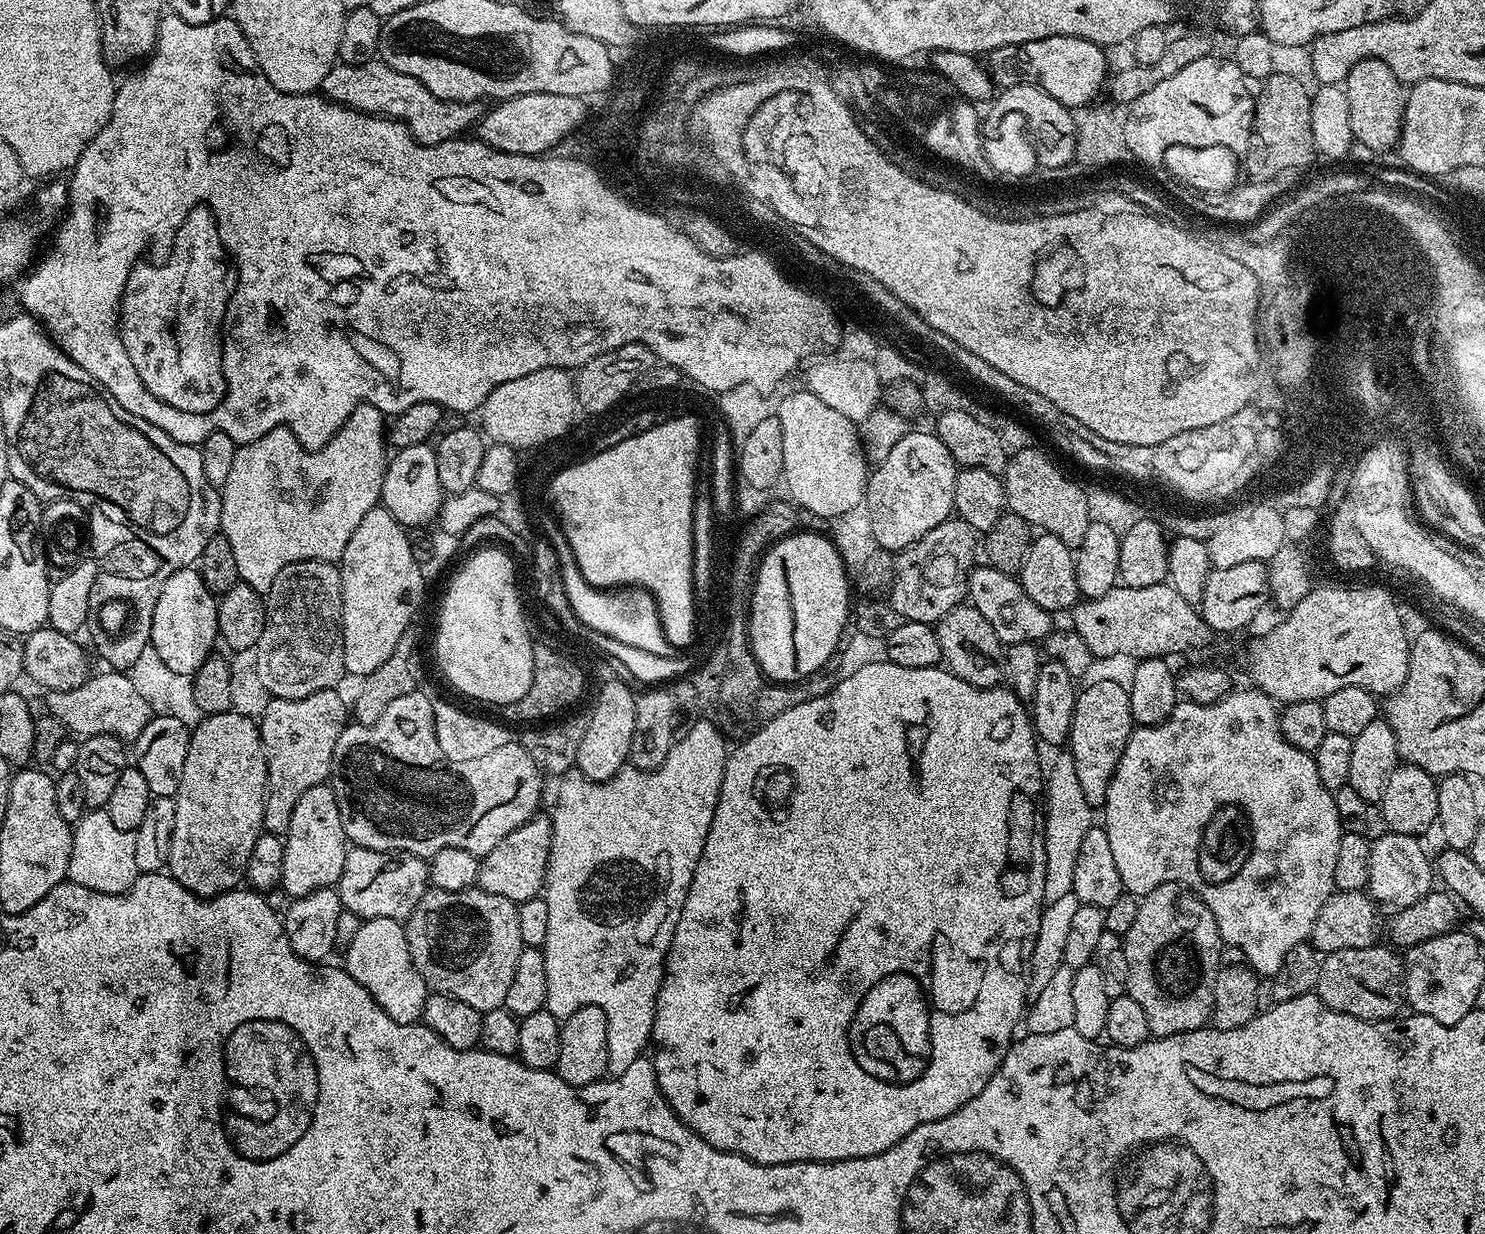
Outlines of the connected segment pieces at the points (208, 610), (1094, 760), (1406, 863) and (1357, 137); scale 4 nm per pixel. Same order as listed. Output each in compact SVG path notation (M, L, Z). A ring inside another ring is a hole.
M195 567L183 568L161 586L160 593L151 605L152 640L150 647L158 650L162 662L174 670L174 674L193 677L199 668L213 655L212 647L218 644L217 597L202 582Z
M1096 680L1089 688L1081 687L1074 706L1074 722L1068 735L1067 747L1074 758L1074 770L1078 774L1078 783L1082 786L1082 795L1086 802L1093 806L1103 805L1106 790L1110 790L1110 782L1118 770L1118 762L1122 762L1122 754L1126 750L1126 742L1130 742L1134 721L1130 710L1128 688L1116 680Z
M1389 831L1371 841L1370 874L1366 891L1377 905L1389 904L1389 909L1392 910L1405 908L1433 891L1434 864L1430 856L1428 860L1420 843L1421 841L1417 837Z
M1363 60L1350 70L1346 81L1350 98L1350 126L1355 143L1369 148L1369 153L1388 152L1400 143L1400 130L1404 126L1405 85L1381 60Z

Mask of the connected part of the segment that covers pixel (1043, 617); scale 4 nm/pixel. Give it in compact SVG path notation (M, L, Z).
M980 564L973 567L968 576L968 595L969 601L975 609L982 614L982 618L990 623L994 629L994 634L998 635L1000 643L1005 647L1020 643L1035 643L1048 636L1054 629L1053 615L1043 610L1021 586L1019 579L989 564Z

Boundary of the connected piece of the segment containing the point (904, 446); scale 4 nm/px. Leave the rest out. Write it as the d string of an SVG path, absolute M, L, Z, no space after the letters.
M909 430L902 438L902 442L896 443L894 450L890 450L890 454L886 454L886 458L871 469L868 478L866 503L878 548L885 553L889 552L888 554L900 552L914 542L918 542L922 534L934 530L934 526L949 519L954 512L952 503L954 502L954 482L957 471L958 465L955 458L950 454L950 450L946 450L946 446L942 446L935 431Z

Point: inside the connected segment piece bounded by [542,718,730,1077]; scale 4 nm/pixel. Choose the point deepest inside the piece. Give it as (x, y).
(623, 853)

